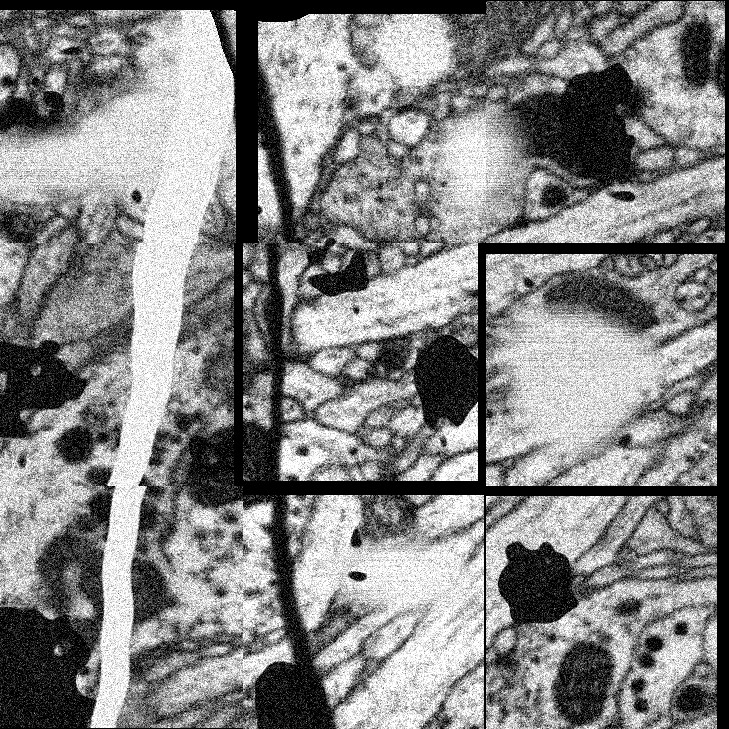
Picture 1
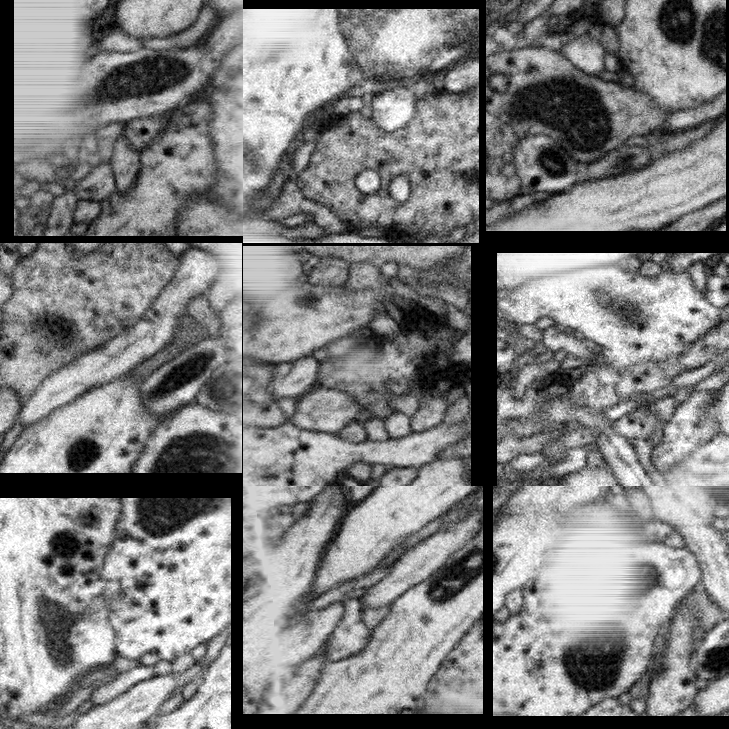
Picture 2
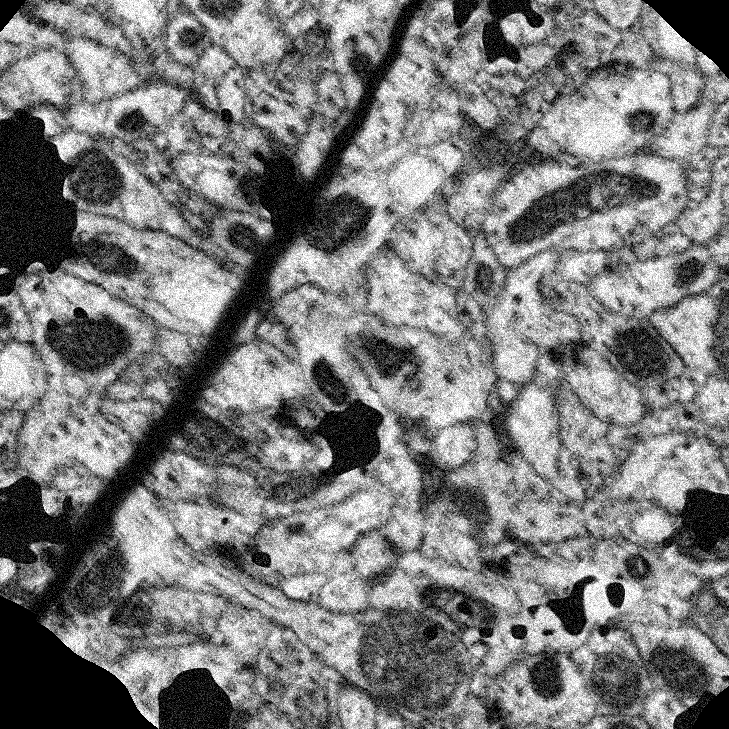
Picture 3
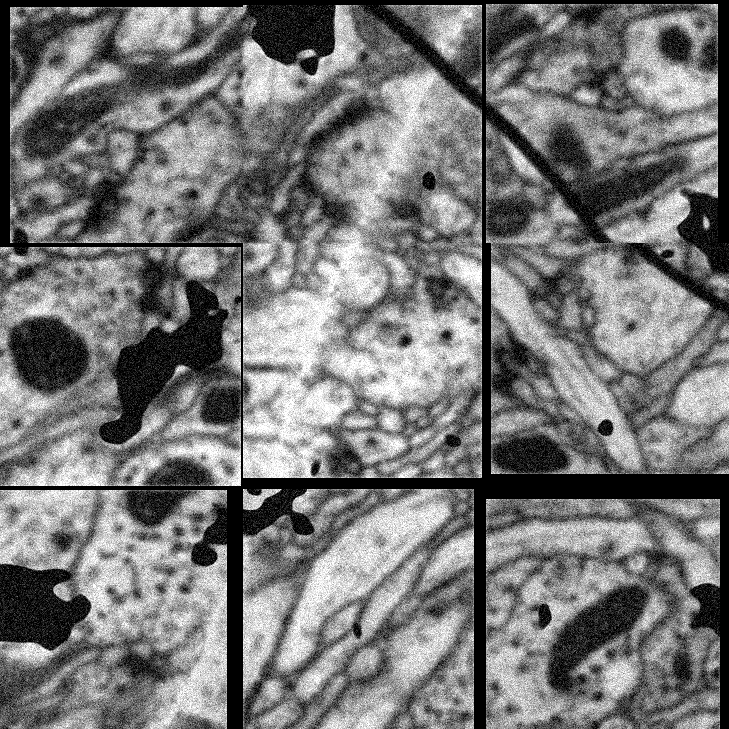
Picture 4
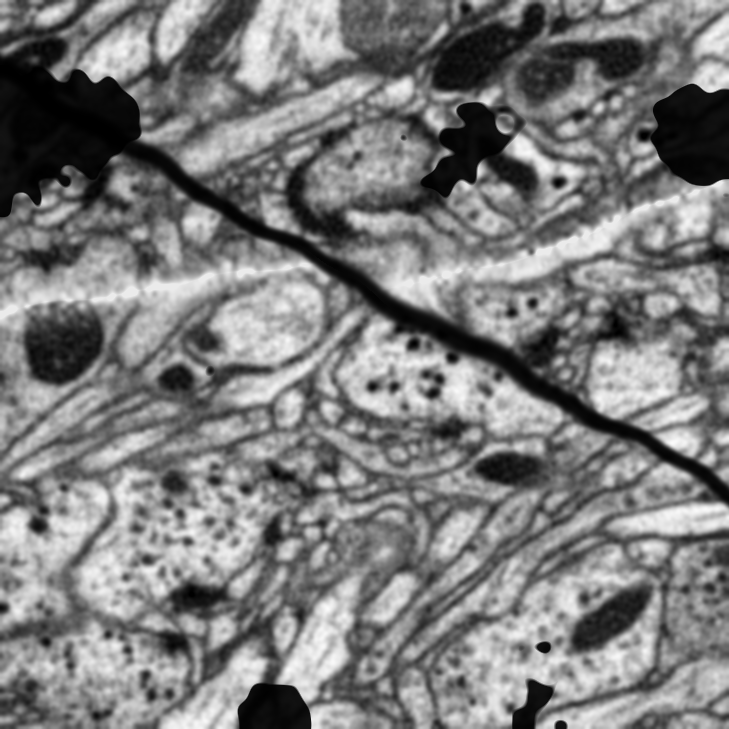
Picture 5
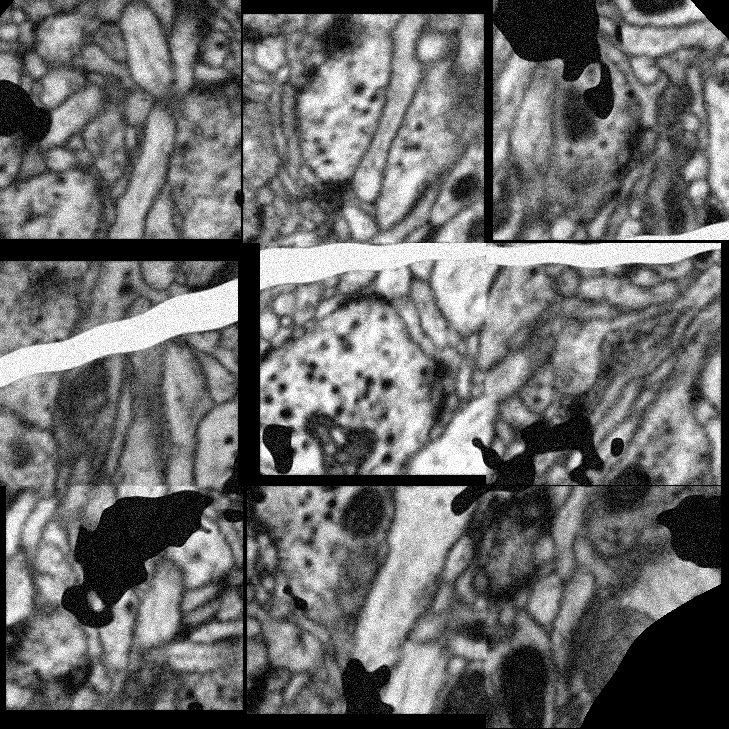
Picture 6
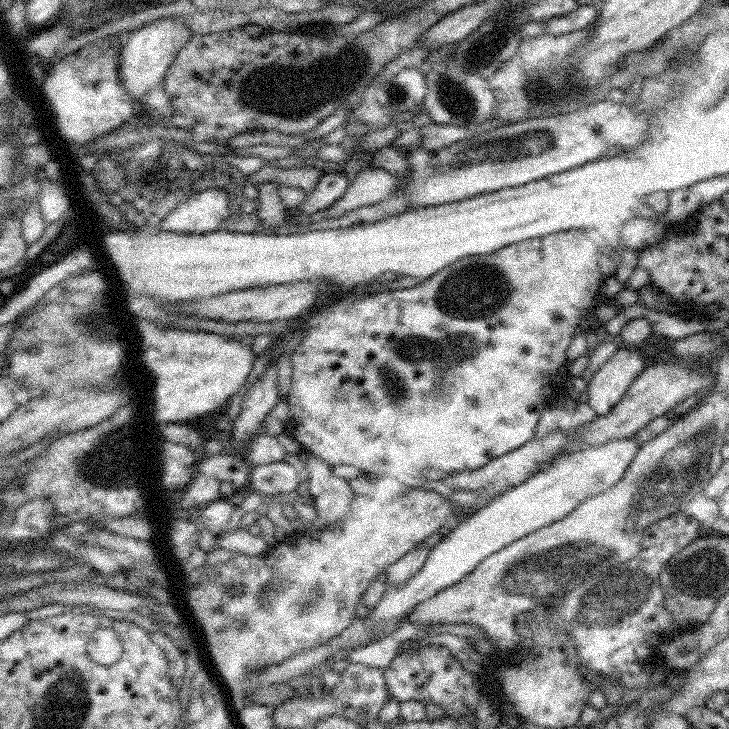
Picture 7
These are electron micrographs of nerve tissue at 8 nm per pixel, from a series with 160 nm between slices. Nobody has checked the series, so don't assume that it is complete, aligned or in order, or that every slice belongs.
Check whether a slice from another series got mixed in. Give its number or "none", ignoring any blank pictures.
3

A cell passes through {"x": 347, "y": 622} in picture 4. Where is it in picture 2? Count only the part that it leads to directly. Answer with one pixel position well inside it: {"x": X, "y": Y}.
{"x": 298, "y": 644}

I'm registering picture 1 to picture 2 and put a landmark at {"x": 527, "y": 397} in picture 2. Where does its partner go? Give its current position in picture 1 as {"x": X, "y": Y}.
{"x": 509, "y": 411}

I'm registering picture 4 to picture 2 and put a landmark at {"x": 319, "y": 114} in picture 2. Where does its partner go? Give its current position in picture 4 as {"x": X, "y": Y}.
{"x": 329, "y": 114}

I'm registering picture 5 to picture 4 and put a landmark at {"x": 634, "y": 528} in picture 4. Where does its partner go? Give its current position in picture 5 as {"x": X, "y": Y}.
{"x": 655, "y": 511}

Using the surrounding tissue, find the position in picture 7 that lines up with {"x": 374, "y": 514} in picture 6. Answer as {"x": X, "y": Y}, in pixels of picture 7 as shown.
{"x": 462, "y": 278}

